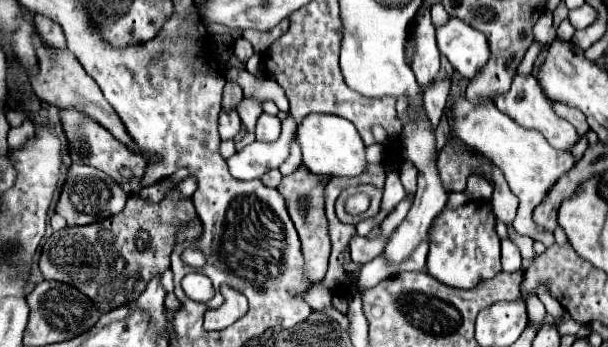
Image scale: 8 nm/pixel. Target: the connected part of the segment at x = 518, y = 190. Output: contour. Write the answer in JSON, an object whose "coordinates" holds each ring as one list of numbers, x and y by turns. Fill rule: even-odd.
{"coordinates":[[459,97,455,101,455,107,451,107,453,117,453,133,483,153,491,163,495,163,507,177,507,183,511,191,519,197,519,209,517,217,513,219,513,227,519,235,529,235,533,241,541,241,545,247,551,247,555,243,553,233,535,225,533,221,533,209,547,197,551,187,557,183,559,177,563,177,573,167,573,157,567,151,555,151,541,135,539,131,527,131,525,127,515,125,513,119,503,115,493,103,479,103,473,105,465,97]]}

